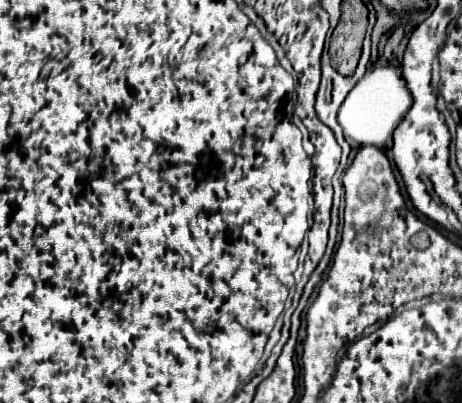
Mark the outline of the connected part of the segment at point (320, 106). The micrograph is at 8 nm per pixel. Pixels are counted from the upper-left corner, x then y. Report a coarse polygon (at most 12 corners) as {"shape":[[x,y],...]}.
{"shape":[[365,67],[353,77],[321,77],[315,111],[335,133],[343,151],[351,151],[337,123],[343,99],[363,77]]}

